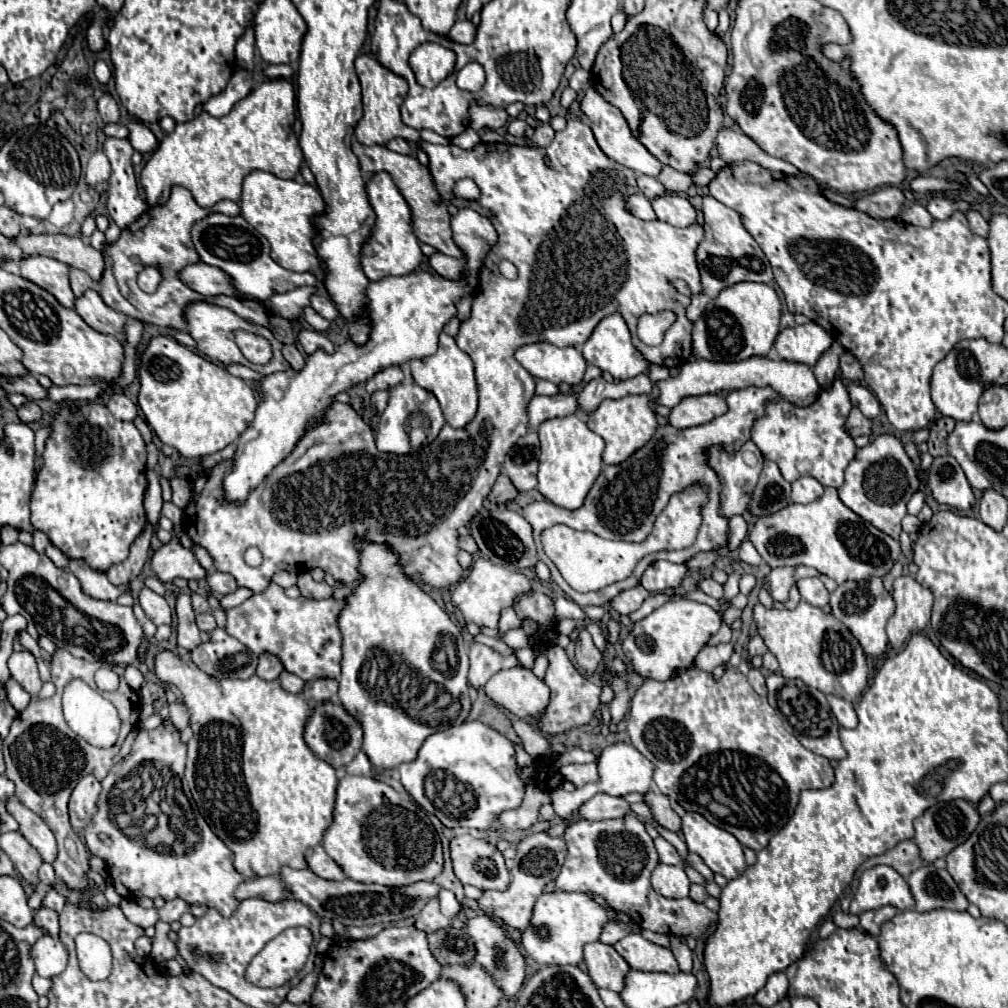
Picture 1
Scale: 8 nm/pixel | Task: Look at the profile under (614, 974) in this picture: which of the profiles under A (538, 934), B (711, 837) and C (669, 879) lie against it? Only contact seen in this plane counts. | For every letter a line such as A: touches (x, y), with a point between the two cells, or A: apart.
A: touches (583, 950)
B: apart
C: apart

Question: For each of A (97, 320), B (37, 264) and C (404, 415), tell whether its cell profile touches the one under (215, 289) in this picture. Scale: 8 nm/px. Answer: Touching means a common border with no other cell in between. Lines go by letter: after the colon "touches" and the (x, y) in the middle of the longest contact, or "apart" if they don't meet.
A: apart
B: apart
C: apart

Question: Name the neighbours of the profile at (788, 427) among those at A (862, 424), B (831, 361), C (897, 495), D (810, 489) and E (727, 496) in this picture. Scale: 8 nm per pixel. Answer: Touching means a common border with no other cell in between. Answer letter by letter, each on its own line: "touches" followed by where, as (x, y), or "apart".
A: touches (845, 423)
B: touches (831, 385)
C: touches (846, 467)
D: touches (811, 476)
E: touches (758, 448)

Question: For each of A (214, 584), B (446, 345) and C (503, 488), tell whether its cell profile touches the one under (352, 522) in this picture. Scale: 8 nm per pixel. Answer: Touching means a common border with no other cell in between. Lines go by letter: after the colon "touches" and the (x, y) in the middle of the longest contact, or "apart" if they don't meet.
A: touches (231, 574)
B: touches (476, 387)
C: touches (493, 485)

